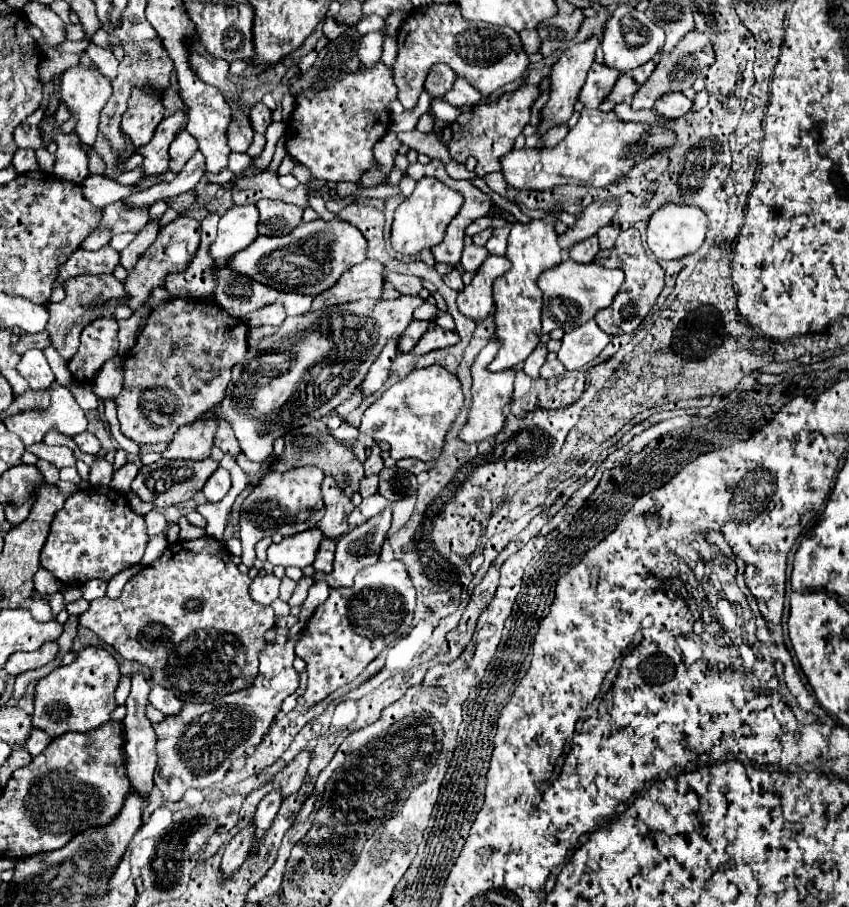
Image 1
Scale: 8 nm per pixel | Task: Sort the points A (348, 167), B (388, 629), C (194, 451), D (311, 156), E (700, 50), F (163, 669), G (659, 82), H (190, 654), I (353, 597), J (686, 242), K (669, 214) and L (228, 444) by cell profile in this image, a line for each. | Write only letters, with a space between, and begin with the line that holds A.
A D
B I
C
E G
F H
J K
L

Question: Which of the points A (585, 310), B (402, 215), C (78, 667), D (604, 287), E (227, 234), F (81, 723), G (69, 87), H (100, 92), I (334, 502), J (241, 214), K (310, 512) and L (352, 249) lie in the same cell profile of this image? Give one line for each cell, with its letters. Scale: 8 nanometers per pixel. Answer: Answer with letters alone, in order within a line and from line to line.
A D
B
C F
E J
G H
I
K
L

